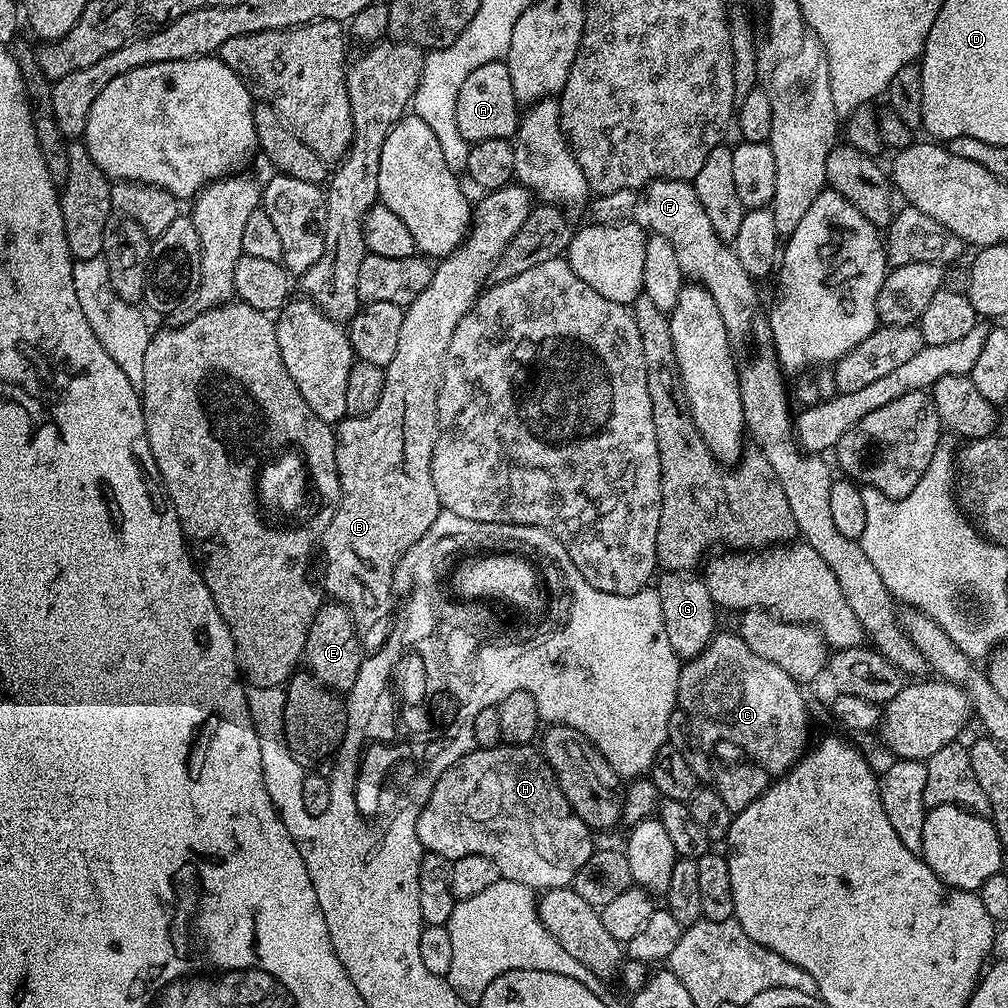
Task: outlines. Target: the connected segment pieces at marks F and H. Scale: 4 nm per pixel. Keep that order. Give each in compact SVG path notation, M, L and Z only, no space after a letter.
M686 180L651 181L642 192L642 216L643 212L645 220L643 223L650 229L651 235L666 238L666 242L670 242L670 246L674 248L678 266L685 277L689 281L702 284L710 294L710 298L714 298L714 306L718 306L718 314L722 316L729 337L746 335L756 324L756 288L752 285L755 284L753 277L748 276L746 270L742 270L742 264L738 262L735 251L714 234L710 218L706 218L706 212L698 202L695 187Z
M504 744L495 748L476 748L471 751L466 753L460 761L457 759L450 770L441 771L436 776L434 790L424 800L424 809L418 814L416 833L418 834L418 842L422 845L425 852L433 852L443 856L449 862L458 858L466 858L470 854L478 854L482 858L490 858L495 862L497 873L503 879L522 882L527 888L533 890L569 887L575 881L578 870L582 870L582 866L586 866L586 862L591 858L594 845L592 845L591 838L588 837L590 835L588 825L583 824L572 813L572 807L566 802L566 798L556 781L556 775L552 773L552 767L547 764L543 755L535 747L527 744Z

